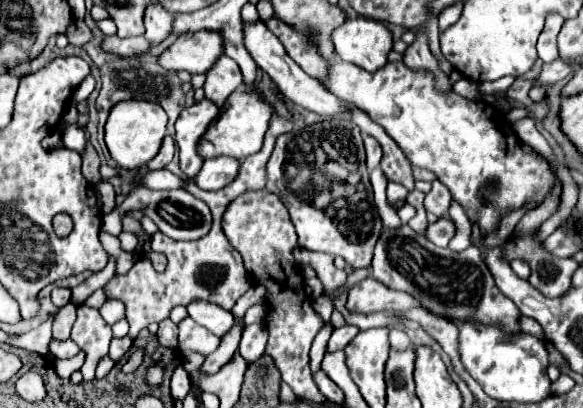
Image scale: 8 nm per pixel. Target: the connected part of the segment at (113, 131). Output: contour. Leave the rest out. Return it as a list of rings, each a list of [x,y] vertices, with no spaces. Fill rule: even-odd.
[[[124,100],[124,102],[118,102],[116,106],[112,106],[106,126],[104,126],[104,130],[106,130],[104,140],[106,140],[112,160],[120,168],[126,168],[126,170],[142,168],[144,164],[148,164],[158,154],[158,148],[166,134],[166,122],[168,122],[166,112],[156,102]]]

